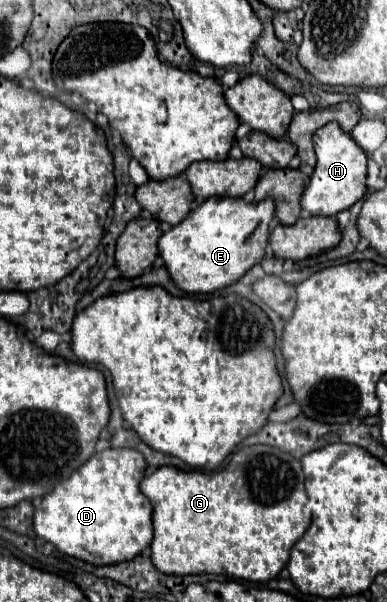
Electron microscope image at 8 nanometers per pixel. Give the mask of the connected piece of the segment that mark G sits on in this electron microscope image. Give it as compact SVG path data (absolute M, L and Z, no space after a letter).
M244 446L238 452L234 452L234 456L226 464L226 468L216 470L216 472L182 472L182 470L176 470L170 466L162 466L154 474L146 476L140 482L140 490L152 502L152 508L154 508L154 514L152 514L154 538L150 544L150 560L152 560L152 564L156 564L156 568L160 568L160 572L176 574L176 576L210 572L210 574L226 574L230 578L242 578L242 580L250 580L250 582L268 582L268 580L276 578L280 574L280 570L286 566L290 548L302 538L302 534L310 526L310 516L312 516L310 506L308 506L308 496L304 490L304 472L302 472L300 462L274 446Z

